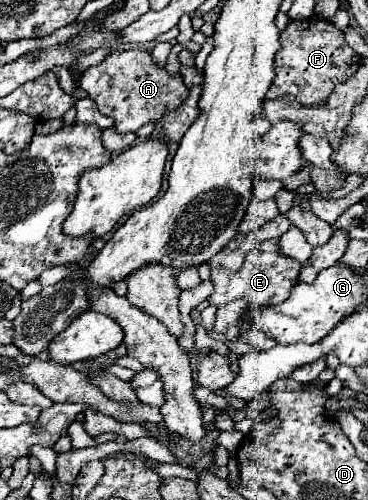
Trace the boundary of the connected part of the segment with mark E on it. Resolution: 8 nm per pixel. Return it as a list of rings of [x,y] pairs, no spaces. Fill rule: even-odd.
[[[268,239],[262,241],[252,253],[246,255],[244,265],[238,271],[226,269],[222,265],[212,267],[212,283],[214,283],[214,293],[208,297],[208,305],[216,305],[222,307],[230,301],[236,299],[246,299],[248,305],[244,309],[244,315],[240,317],[240,331],[252,331],[250,325],[250,317],[248,311],[250,309],[262,309],[262,307],[270,307],[270,305],[278,305],[284,299],[288,299],[290,289],[298,283],[298,275],[300,275],[300,263],[294,257],[288,257],[280,251],[280,239]]]

